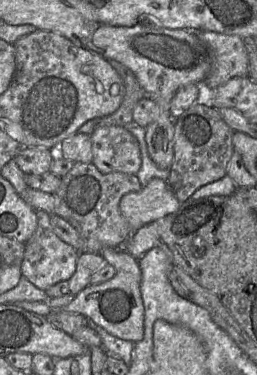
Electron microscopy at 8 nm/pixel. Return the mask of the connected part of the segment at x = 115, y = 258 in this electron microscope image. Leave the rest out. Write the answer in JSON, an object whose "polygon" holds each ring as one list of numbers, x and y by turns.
{"polygon":[[123,246,103,248,100,254,115,268,115,276,101,284,89,284,76,294,63,310,81,314,111,335,136,343,144,337,144,306,140,291,141,270,138,260,134,259]]}

